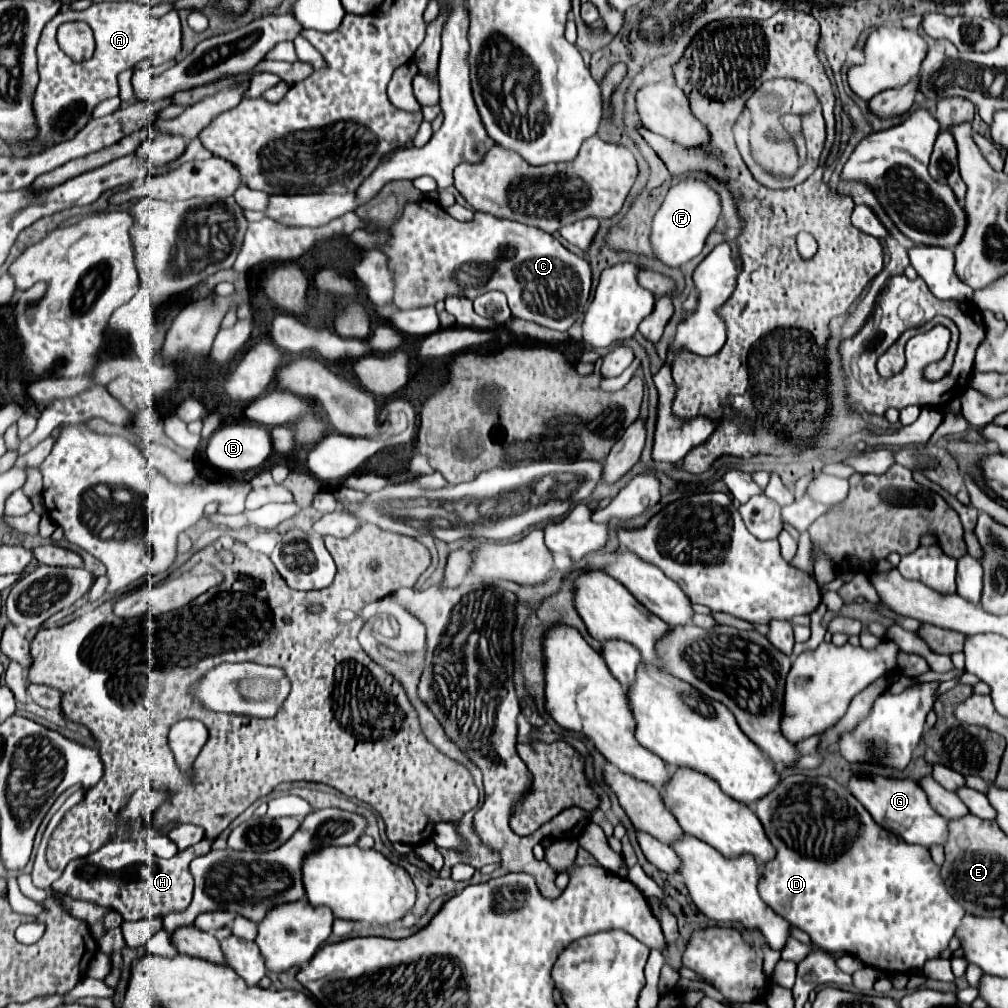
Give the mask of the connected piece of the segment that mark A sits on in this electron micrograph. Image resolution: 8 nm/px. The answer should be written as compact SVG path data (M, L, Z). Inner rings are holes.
M130 1L94 3L84 11L58 13L46 23L38 41L38 73L40 83L34 97L34 115L38 121L40 137L50 143L62 143L72 139L92 117L92 109L104 99L118 95L118 73L138 65L140 61L168 61L174 59L182 45L182 25L176 11L164 17L152 17L150 9ZM66 21L84 21L92 27L96 37L96 49L92 59L76 63L72 61L56 41L56 31Z

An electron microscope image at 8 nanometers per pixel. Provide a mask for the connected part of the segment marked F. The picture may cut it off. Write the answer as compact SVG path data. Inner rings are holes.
M686 177L678 181L668 191L662 207L654 217L650 237L654 253L670 267L684 265L702 251L704 239L714 229L718 217L720 217L720 195L714 191L714 187L710 187L708 181L696 177Z

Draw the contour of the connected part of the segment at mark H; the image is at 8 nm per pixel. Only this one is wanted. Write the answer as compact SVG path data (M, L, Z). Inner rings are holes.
M204 837L194 847L176 853L172 859L158 859L152 855L144 841L108 841L98 851L74 859L66 865L62 877L54 881L52 889L78 899L96 903L106 909L118 911L126 921L138 921L144 917L164 917L172 911L184 911L192 901L194 879L190 875L190 861L212 849L212 839Z

